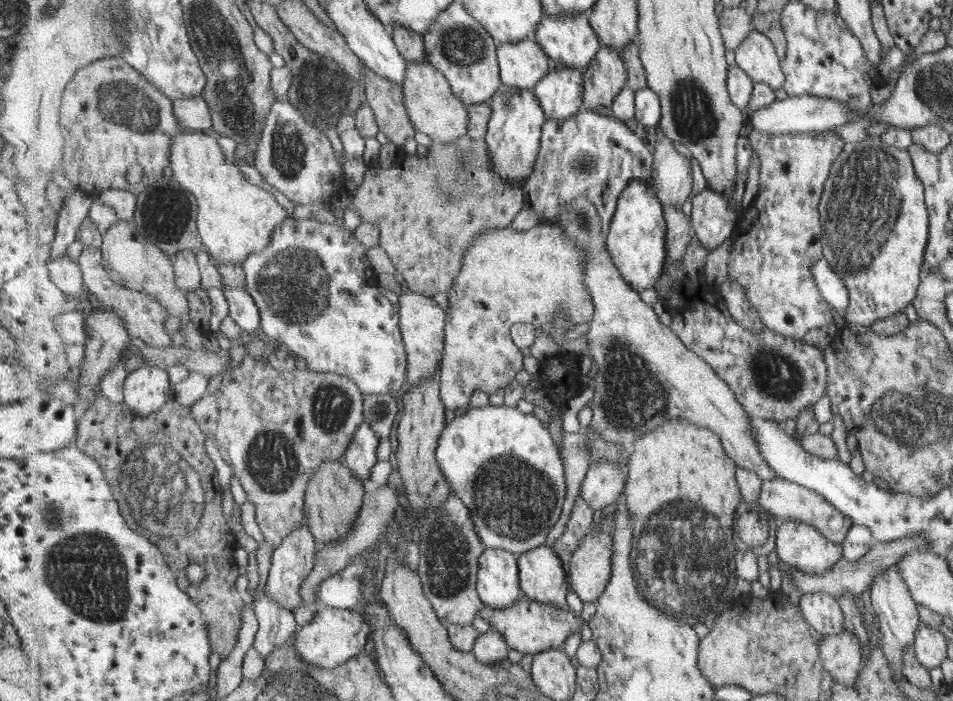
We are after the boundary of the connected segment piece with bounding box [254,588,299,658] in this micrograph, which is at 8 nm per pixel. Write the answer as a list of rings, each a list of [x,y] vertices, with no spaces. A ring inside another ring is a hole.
[[[266,588],[259,591],[254,606],[260,622],[254,644],[261,651],[261,655],[267,658],[279,645],[293,638],[295,632],[299,630],[299,625],[295,622],[293,611],[283,607],[273,597],[269,597]]]

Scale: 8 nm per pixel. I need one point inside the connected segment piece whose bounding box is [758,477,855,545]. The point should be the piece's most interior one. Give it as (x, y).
(787, 501)

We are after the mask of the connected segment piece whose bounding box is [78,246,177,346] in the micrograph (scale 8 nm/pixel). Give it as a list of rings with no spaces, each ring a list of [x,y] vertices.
[[[87,246],[84,247],[78,262],[84,275],[84,284],[97,298],[101,307],[105,307],[105,310],[110,310],[110,312],[120,314],[120,316],[123,317],[123,321],[125,321],[128,332],[133,338],[141,338],[141,341],[145,340],[145,342],[151,344],[151,346],[165,346],[165,344],[172,346],[177,345],[177,337],[172,336],[169,338],[167,332],[165,332],[165,320],[168,320],[169,316],[171,316],[169,306],[164,305],[161,300],[148,293],[123,288],[123,286],[115,284],[115,282],[109,278],[107,270],[102,268],[101,260],[103,260],[103,256],[101,256],[100,248]]]

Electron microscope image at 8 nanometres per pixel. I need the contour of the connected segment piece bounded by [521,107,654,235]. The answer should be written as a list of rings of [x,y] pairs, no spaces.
[[[583,107],[579,113],[565,119],[565,121],[551,117],[544,124],[540,156],[537,157],[537,164],[533,167],[532,176],[529,176],[527,182],[521,186],[525,192],[525,205],[527,208],[533,200],[533,192],[531,192],[533,186],[537,186],[537,190],[539,190],[539,186],[549,186],[549,188],[541,188],[541,190],[549,190],[549,194],[553,198],[555,196],[565,198],[563,206],[571,206],[571,202],[585,196],[597,206],[597,212],[599,212],[599,218],[602,221],[601,226],[603,226],[601,230],[607,235],[621,193],[625,192],[633,180],[646,180],[649,176],[653,176],[653,167],[654,152],[649,152],[643,138],[639,138],[633,130],[629,130],[624,121],[618,120],[614,116],[609,118],[599,115],[595,110]]]

